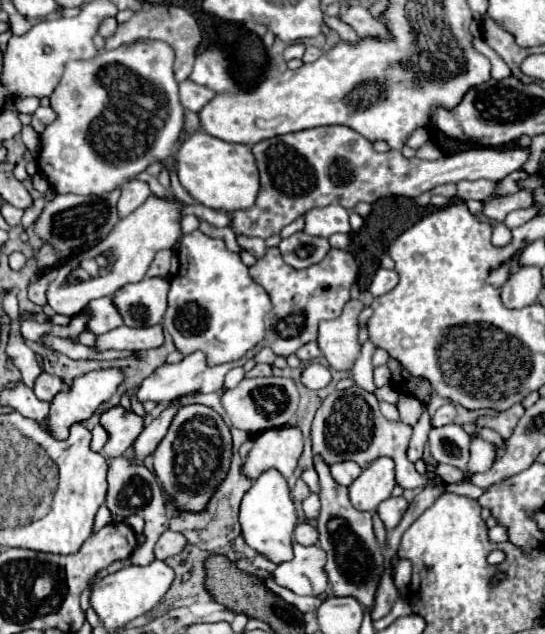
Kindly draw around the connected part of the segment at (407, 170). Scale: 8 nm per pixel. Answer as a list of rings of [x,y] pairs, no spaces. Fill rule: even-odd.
[[[332,125],[304,129],[298,133],[278,135],[264,139],[252,147],[256,167],[260,173],[260,191],[254,207],[242,211],[230,211],[230,227],[236,235],[246,237],[270,237],[278,235],[282,227],[304,215],[308,209],[342,205],[352,209],[356,203],[374,203],[380,197],[404,195],[418,197],[438,185],[458,183],[464,179],[504,179],[512,171],[518,171],[528,159],[528,149],[468,149],[436,161],[422,161],[418,157],[406,159],[400,151],[376,153],[372,143],[350,127]]]

